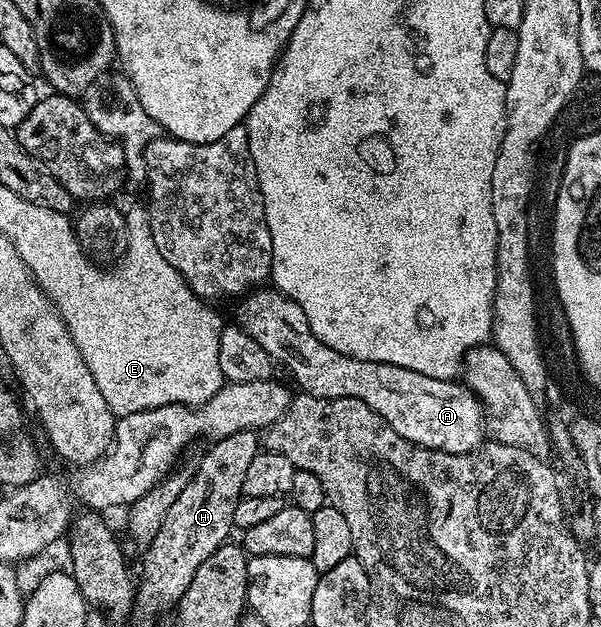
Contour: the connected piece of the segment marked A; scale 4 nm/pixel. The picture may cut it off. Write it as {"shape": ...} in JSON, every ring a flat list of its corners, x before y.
{"shape":[[277,289,266,290,255,290,239,302,243,303,238,307,237,326,243,327,270,354,270,358,274,362,283,362,288,365,294,374,294,383,297,386,302,386,299,388,305,394,315,395,321,399,348,397,364,401,364,405,368,405,368,409,375,411,395,433,407,439,409,443,415,443,418,447,459,455,482,446,484,442,482,403,465,382,424,377,424,373,400,369,398,365,373,363,363,359,353,359,344,353,336,353,336,349,328,349,328,345,324,345,315,337,308,325,308,317,304,317,304,309,300,309,300,305,296,305,296,301,292,301]]}

